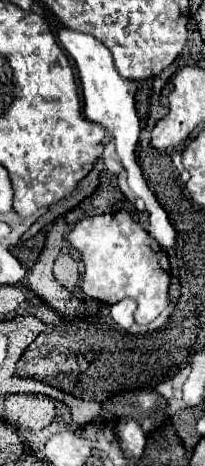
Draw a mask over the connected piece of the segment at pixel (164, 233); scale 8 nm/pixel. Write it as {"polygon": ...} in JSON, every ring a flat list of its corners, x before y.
{"polygon":[[64,28,64,30,60,30,58,38,60,38,64,50,74,58,74,62,78,66,78,74,80,74,80,82,82,82,82,94,84,94,84,114,86,114,86,118,90,118,92,122,104,126,114,136,120,162,124,164,124,168,128,172,128,184,134,190,134,194,138,194,138,198,142,198,144,204,146,204,150,236,156,238,162,248,172,248,174,242,176,242,176,232,174,232,174,228,168,220,166,210,158,204,154,192,148,188,148,184,142,176,142,168,136,162,136,142,138,142,138,136,140,136,140,120,138,120,138,114,136,114,136,100,134,100,136,82,126,80,116,72,110,50,102,42,98,42,94,36]]}

